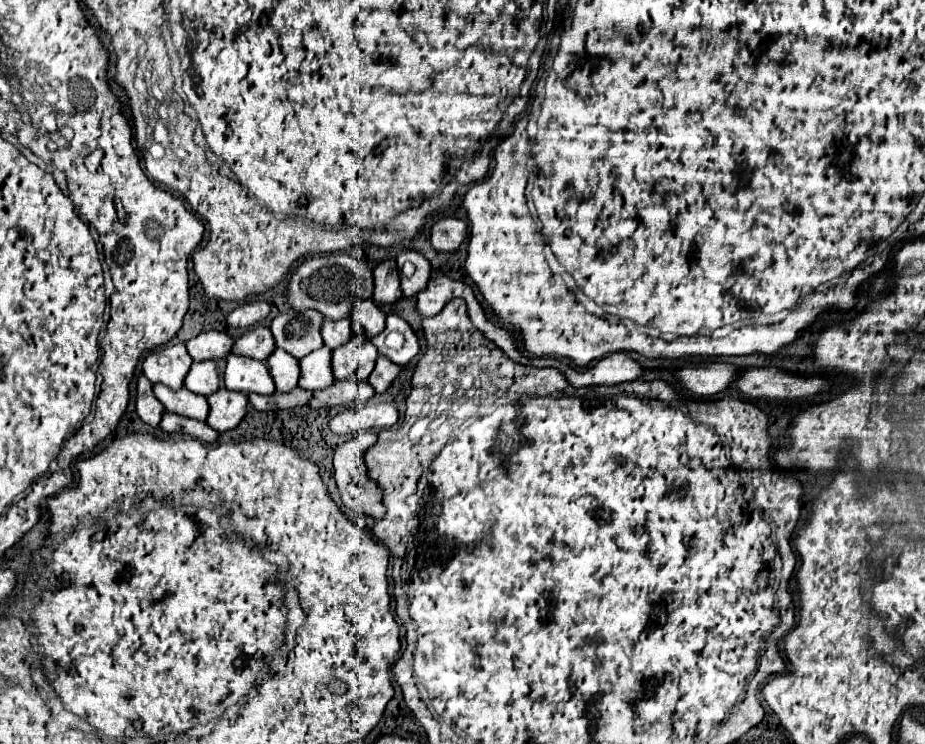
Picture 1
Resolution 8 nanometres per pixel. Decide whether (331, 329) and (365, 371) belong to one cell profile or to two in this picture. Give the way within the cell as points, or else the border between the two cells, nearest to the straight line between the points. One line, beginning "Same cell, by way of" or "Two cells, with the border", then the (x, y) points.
Two cells, with the border (332, 350), (334, 350), (334, 348), (341, 347), (342, 344), (348, 343), (353, 338), (353, 335), (356, 335), (358, 333)

